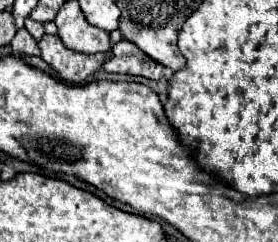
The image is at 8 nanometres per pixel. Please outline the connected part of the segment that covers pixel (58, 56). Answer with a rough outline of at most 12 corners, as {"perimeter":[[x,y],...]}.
{"perimeter":[[57,35],[39,41],[41,59],[81,85],[111,53],[77,53]]}

